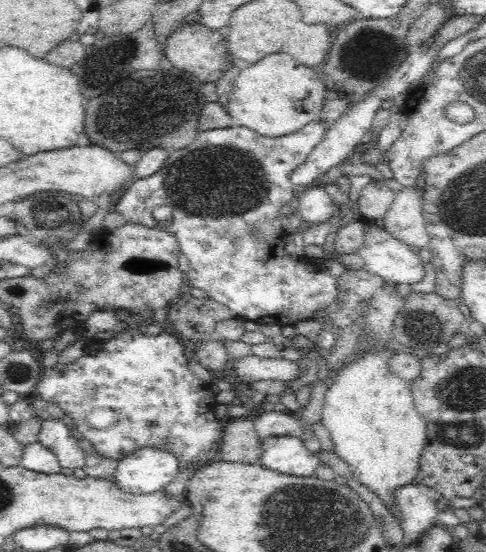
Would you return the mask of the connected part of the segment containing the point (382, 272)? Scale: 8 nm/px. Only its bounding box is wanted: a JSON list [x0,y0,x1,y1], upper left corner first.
[342,225,425,285]

